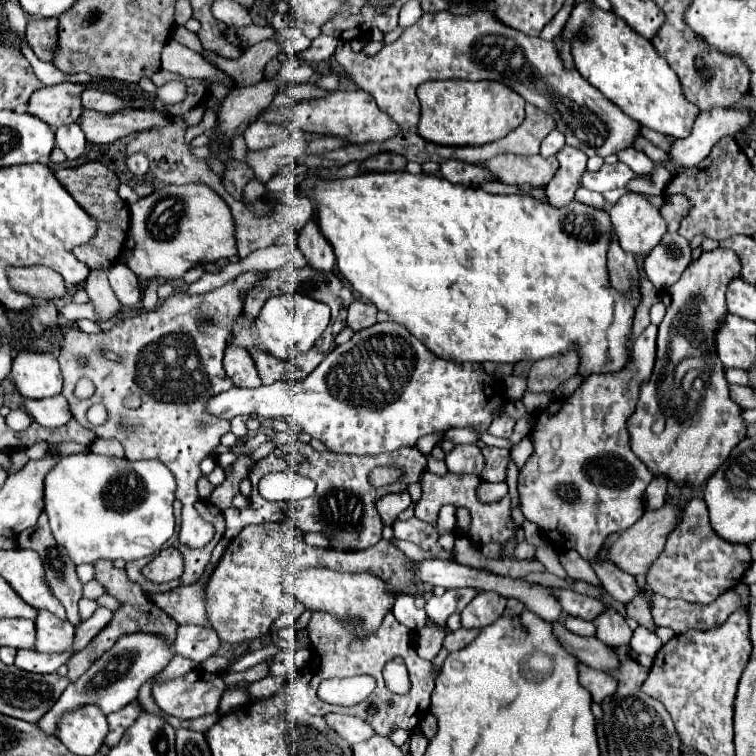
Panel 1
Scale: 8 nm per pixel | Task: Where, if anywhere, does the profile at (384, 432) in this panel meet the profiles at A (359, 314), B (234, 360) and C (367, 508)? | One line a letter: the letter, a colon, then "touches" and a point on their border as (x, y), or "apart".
A: touches (366, 326)
B: touches (247, 387)
C: touches (372, 455)

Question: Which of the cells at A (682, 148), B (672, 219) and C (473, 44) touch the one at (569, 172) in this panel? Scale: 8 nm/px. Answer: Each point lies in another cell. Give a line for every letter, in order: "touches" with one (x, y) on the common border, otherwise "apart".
A: apart
B: apart
C: touches (578, 149)

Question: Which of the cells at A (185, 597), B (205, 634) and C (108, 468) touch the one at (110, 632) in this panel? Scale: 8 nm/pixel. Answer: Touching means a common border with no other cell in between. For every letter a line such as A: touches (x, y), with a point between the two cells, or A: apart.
A: touches (162, 609)
B: touches (175, 634)
C: touches (102, 559)

